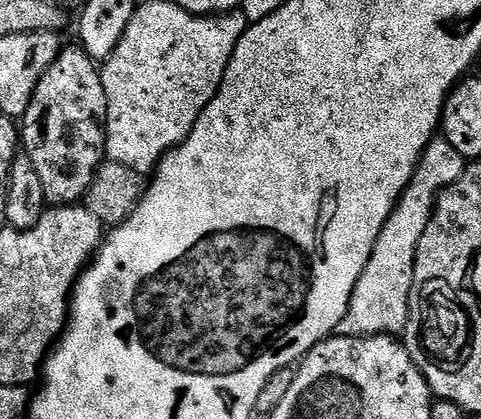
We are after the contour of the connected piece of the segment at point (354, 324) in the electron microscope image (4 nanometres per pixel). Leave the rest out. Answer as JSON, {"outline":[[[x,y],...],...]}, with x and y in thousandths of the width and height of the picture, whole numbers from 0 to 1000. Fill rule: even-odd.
{"outline":[[[902,329],[890,341],[844,453],[823,480],[811,520],[802,520],[802,539],[794,539],[786,578],[778,578],[769,625],[761,625],[761,644],[753,644],[732,695],[728,730],[703,785],[705,800],[823,802],[838,795],[848,776],[852,692],[861,683],[869,578],[877,578],[877,558],[886,558],[886,539],[894,539],[909,473],[925,449],[960,425],[967,399],[965,372],[952,368],[952,358],[944,358],[931,334]]]}

